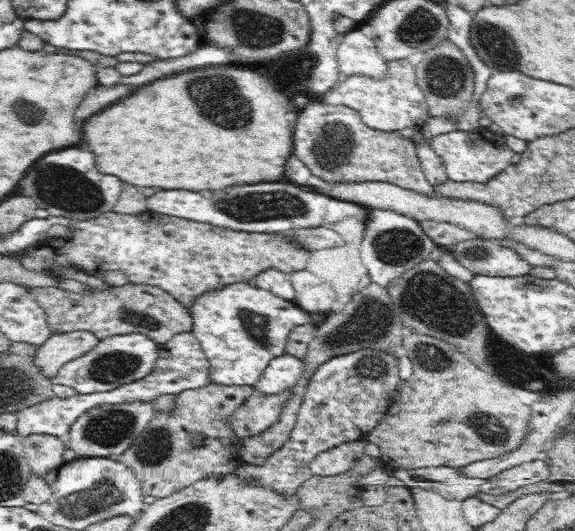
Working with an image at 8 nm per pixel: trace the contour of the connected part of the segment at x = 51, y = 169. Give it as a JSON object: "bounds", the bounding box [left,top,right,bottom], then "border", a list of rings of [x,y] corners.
{"bounds":[20,147,124,222],"border":[[[76,147],[43,155],[42,159],[32,163],[30,171],[20,181],[20,195],[32,198],[38,208],[50,211],[54,217],[68,217],[77,222],[110,212],[124,185],[118,177],[98,172],[94,159],[90,151],[80,151]]]}

